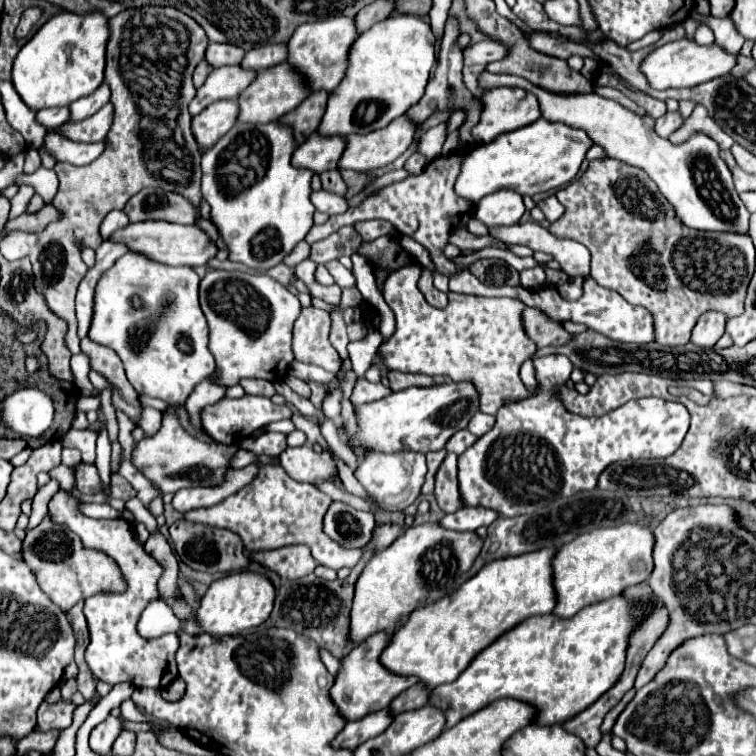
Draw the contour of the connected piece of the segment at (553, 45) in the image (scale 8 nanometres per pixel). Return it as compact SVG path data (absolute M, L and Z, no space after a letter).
M534 31L530 35L530 45L540 53L562 57L562 59L568 59L570 55L580 55L580 57L590 55L590 57L594 57L594 53L590 53L590 49L582 47L582 43L572 43L568 39L554 37L554 35L546 33L546 31Z

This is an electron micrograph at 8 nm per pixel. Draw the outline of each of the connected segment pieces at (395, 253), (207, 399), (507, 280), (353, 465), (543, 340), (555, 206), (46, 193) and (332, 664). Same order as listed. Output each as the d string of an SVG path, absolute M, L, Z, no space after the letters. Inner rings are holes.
M380 237L376 241L362 243L358 253L372 259L378 287L382 287L382 281L386 279L388 273L392 273L394 269L408 265L412 261L412 257L402 249L398 239L390 239L390 237Z
M212 379L202 381L202 383L194 389L194 393L192 393L192 395L188 397L188 401L186 401L186 409L188 409L188 413L190 413L192 423L194 423L198 429L202 429L200 423L198 423L198 413L200 413L200 409L206 407L206 405L210 405L210 403L220 401L224 395L226 395L226 387L220 385L220 383L216 385Z
M480 259L468 269L486 285L520 285L520 273L502 259Z
M316 408L314 415L319 419L321 434L330 448L353 472L356 471L359 465L358 459L340 438L335 423L328 420L321 409Z
M526 307L524 313L522 313L522 319L524 319L524 325L526 325L526 333L532 337L532 341L538 347L548 347L548 345L560 347L560 345L566 345L568 341L574 339L574 335L568 333L562 327L562 323L550 319L540 309Z
M554 195L548 197L548 199L544 199L544 201L540 201L538 207L542 209L542 213L546 215L546 219L548 219L550 223L556 221L556 219L562 215L562 211L564 211L564 207L560 205L560 201L558 201Z
M40 167L36 173L32 175L20 175L18 177L20 181L18 183L26 183L26 185L32 185L36 189L36 193L46 201L52 201L52 197L56 195L56 189L58 189L58 179L56 179L56 173L52 169L44 169Z
M320 647L318 651L320 651L320 659L322 659L322 663L326 665L326 669L328 669L332 675L336 675L336 671L340 669L340 661L338 661L328 649L322 649L322 647Z

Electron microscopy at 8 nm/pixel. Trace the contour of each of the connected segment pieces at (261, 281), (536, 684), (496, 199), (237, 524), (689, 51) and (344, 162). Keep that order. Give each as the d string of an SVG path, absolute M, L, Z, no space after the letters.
M210 269L200 281L200 305L208 321L210 343L208 349L216 359L216 373L212 377L222 379L226 387L236 385L244 377L280 381L286 377L294 353L292 353L292 325L300 313L300 301L282 283L268 275L252 275L242 271L214 271Z
M622 595L612 597L610 601L602 601L598 605L590 605L578 611L568 621L558 621L558 617L532 617L530 621L522 621L510 633L504 633L490 649L484 649L462 675L446 685L434 687L430 693L428 705L438 707L446 717L446 727L454 727L460 719L488 707L496 699L514 697L518 701L526 701L536 709L534 723L536 725L556 725L572 719L580 711L584 711L590 703L594 703L602 693L606 693L620 677L626 659L626 641L630 631L636 627L642 607L630 605L624 601Z
M496 191L482 197L470 211L470 217L482 221L488 229L492 229L492 227L516 225L524 215L524 211L526 207L518 193Z
M258 461L258 467L260 471L254 477L254 481L242 487L238 493L226 497L218 505L212 505L206 509L192 509L184 513L184 517L238 533L244 541L244 547L250 553L262 551L262 549L278 549L282 545L292 545L292 543L304 543L312 549L312 557L316 559L316 563L332 567L336 571L340 567L354 567L358 559L364 555L364 551L378 553L386 549L404 531L400 525L382 523L382 525L376 525L372 539L364 549L344 549L322 531L322 517L328 505L332 503L332 499L326 493L322 493L310 483L294 481L292 477L288 477L288 473L280 465Z
M680 39L680 41L666 43L662 47L656 47L652 53L648 53L644 57L644 61L640 63L640 73L648 79L652 89L692 87L692 85L700 85L700 83L706 83L706 81L710 81L714 77L722 77L722 75L730 73L734 63L736 63L736 57L726 53L718 45L702 47L696 41Z
M402 115L378 131L366 135L350 135L346 137L346 149L338 161L338 169L366 173L378 167L386 167L412 145L414 133L414 123Z

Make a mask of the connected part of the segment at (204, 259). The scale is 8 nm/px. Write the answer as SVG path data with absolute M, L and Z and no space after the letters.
M168 221L130 223L130 225L114 231L108 239L114 243L126 245L132 253L140 253L140 255L144 255L152 261L164 263L164 265L188 265L188 267L206 265L216 253L216 245L196 225L180 225L180 223L168 223Z

